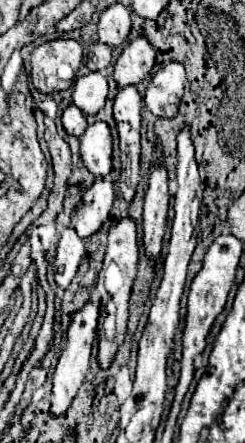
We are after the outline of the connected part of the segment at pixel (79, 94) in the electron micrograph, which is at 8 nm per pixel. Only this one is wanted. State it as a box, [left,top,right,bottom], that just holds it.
[73,71,107,115]

